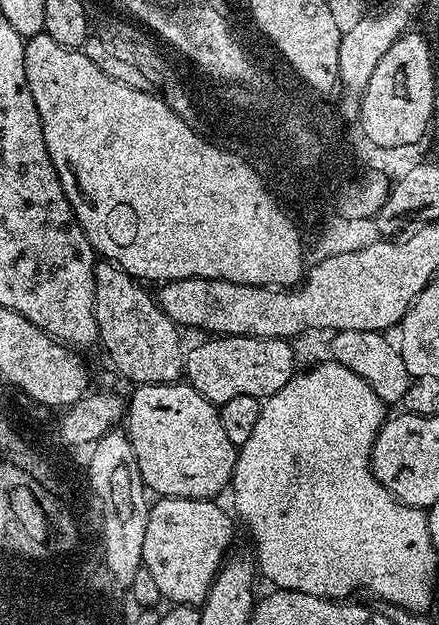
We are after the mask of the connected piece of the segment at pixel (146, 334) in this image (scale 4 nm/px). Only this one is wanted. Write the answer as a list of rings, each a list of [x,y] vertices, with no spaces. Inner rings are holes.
[[[101,261],[94,266],[95,277],[95,317],[97,318],[97,333],[100,346],[105,346],[113,367],[125,379],[130,379],[130,384],[142,383],[176,383],[185,374],[186,352],[181,351],[181,335],[177,324],[163,313],[158,305],[152,290],[142,285],[132,275],[126,273],[121,267],[111,262]]]

